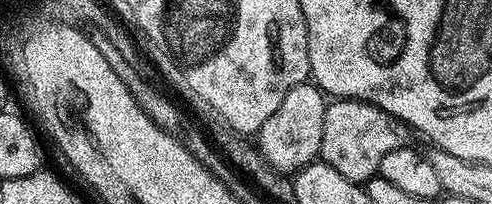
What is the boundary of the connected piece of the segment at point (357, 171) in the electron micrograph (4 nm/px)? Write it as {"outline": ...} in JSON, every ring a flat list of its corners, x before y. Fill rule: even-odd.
{"outline":[[334,99,327,104,324,115,324,135,320,139,320,157,326,164,336,167,344,179,365,183,375,176,388,151,405,146,405,128,400,127,389,113,369,101]]}

